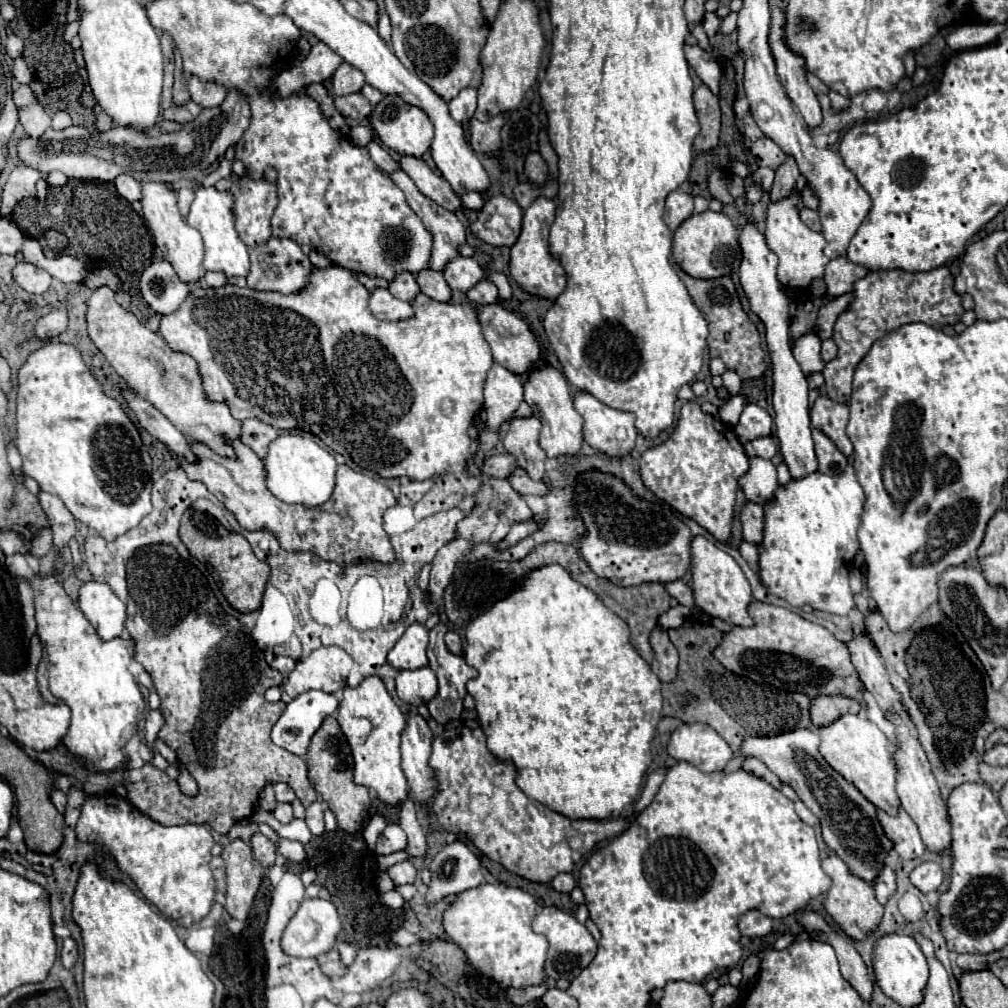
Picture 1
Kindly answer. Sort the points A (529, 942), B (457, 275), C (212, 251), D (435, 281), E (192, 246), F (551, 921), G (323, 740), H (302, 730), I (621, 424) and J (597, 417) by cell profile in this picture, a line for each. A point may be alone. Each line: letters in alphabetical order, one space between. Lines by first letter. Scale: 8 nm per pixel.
A
B
C
D
E
F
G
H
I J

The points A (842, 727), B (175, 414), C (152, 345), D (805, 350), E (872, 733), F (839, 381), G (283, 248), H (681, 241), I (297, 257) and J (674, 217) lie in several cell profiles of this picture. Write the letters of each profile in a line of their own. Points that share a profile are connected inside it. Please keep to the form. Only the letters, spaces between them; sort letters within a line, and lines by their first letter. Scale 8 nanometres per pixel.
A E
B C
D
F
G I
H
J

